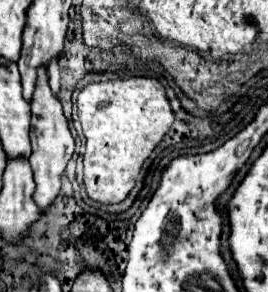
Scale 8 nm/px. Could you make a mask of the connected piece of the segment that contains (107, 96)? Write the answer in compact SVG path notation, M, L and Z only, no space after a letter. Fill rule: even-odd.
M126 78L88 84L78 94L78 116L86 136L84 186L90 200L118 204L134 188L142 164L168 134L174 114L158 80Z

